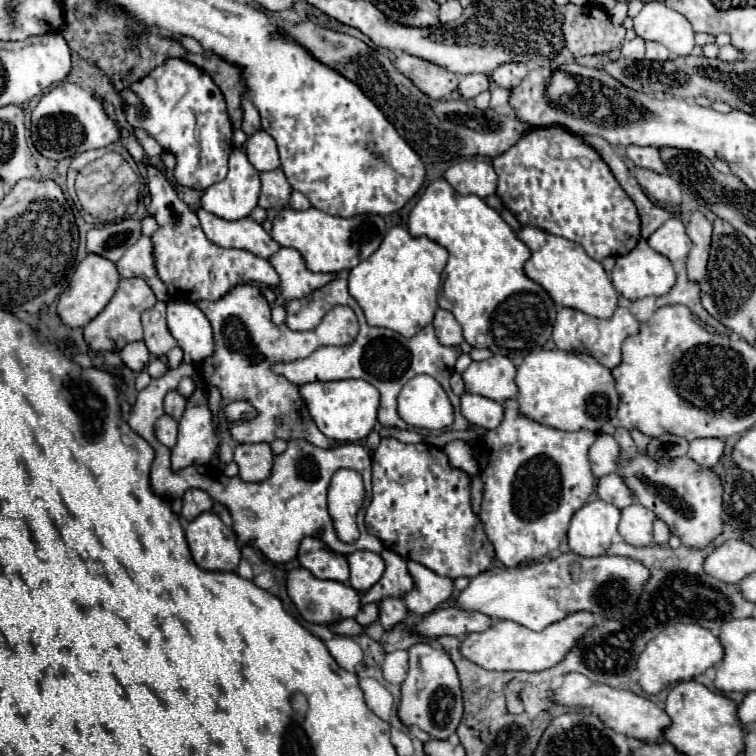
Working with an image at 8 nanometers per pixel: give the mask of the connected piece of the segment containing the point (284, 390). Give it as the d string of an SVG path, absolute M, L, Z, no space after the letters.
M238 284L228 290L220 300L194 302L210 320L214 328L216 354L200 364L198 374L208 386L218 386L222 400L248 400L258 410L258 416L250 422L238 422L230 428L230 436L236 442L268 442L276 438L304 438L314 446L330 448L336 442L326 438L312 422L302 398L298 396L298 386L270 370L272 362L290 362L310 356L320 346L342 346L350 344L358 334L358 320L350 306L334 306L314 330L292 332L286 324L274 326L270 320L270 304L252 284Z

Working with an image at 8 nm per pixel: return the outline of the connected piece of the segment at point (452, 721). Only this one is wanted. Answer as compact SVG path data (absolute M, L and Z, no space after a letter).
M418 642L410 650L408 676L402 682L402 700L398 716L406 726L420 726L432 738L450 738L462 718L462 690L454 662L444 648L434 648L428 642Z

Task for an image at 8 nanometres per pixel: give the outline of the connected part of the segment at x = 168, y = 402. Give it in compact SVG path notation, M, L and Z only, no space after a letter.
M170 390L164 398L164 410L166 414L174 416L176 420L180 420L182 412L184 412L184 406L186 406L186 398L178 392L178 390Z

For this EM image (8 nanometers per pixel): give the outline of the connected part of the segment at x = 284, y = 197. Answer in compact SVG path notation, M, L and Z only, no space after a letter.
M282 168L270 170L270 172L262 172L260 174L260 182L262 182L262 190L260 190L260 198L258 198L258 206L270 210L280 210L288 204L290 198L290 184L282 172Z

